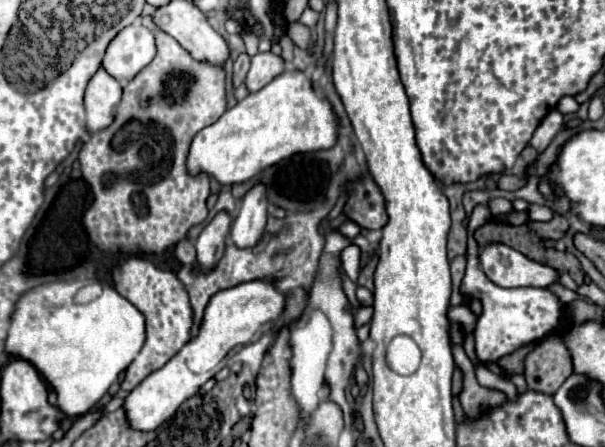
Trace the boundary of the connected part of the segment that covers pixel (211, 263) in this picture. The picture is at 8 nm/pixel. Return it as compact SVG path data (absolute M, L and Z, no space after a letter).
M222 210L218 212L212 222L202 230L202 234L196 240L196 250L198 250L198 268L208 270L214 268L216 262L222 258L224 252L224 240L226 234L230 232L232 226L232 216Z

